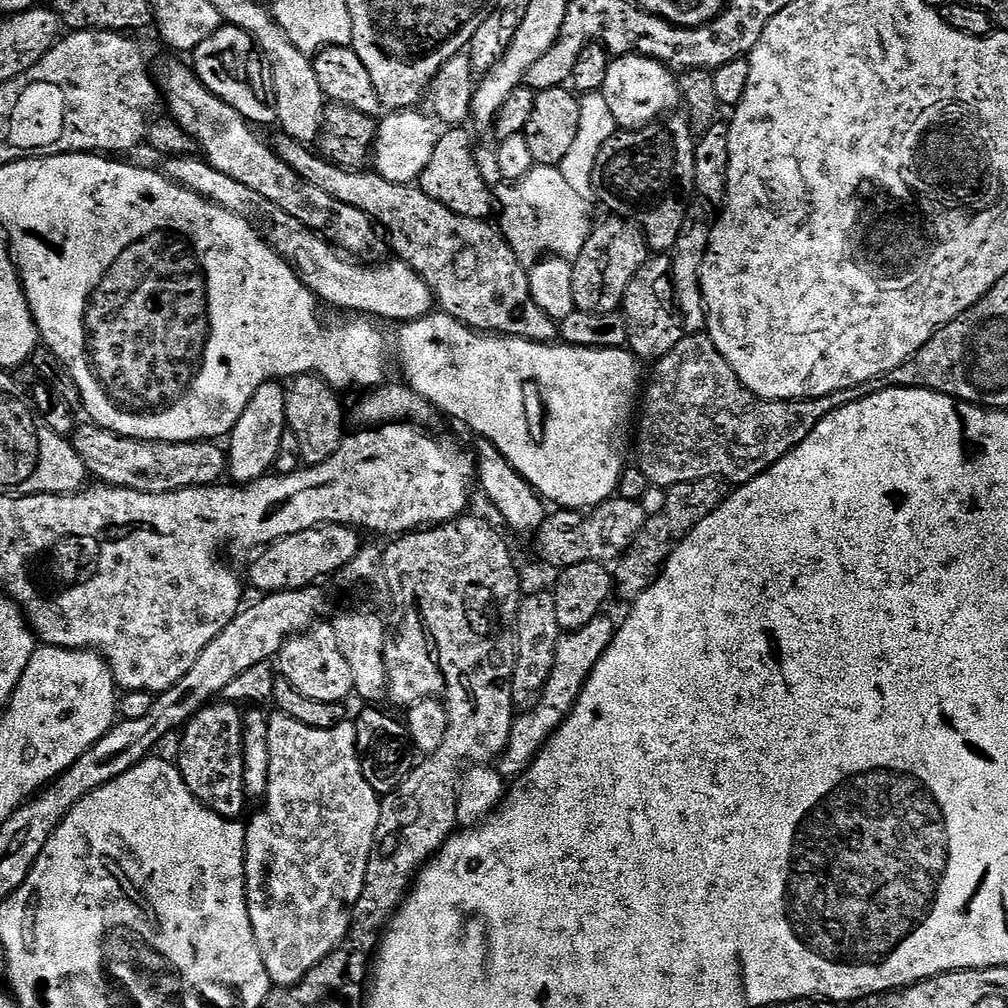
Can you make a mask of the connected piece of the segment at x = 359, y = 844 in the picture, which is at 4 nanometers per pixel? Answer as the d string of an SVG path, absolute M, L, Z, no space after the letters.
M283 714L269 715L270 726L270 774L268 785L262 797L264 812L260 812L252 821L247 821L244 833L244 889L248 895L248 913L250 926L254 926L254 938L258 942L258 954L262 954L262 966L266 966L269 981L276 988L289 988L296 984L314 966L318 966L327 956L341 944L352 926L352 907L362 894L362 886L366 878L366 866L370 862L372 847L376 841L378 818L380 817L381 797L366 782L362 774L360 756L356 753L355 723L345 722L333 728L311 728L294 718Z

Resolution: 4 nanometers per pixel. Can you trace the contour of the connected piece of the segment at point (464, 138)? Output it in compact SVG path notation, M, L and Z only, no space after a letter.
M452 126L439 133L434 154L430 154L430 166L420 175L418 187L430 198L442 202L454 214L462 214L466 218L488 220L494 208L494 192L488 189L488 180L472 153L472 136L464 126Z

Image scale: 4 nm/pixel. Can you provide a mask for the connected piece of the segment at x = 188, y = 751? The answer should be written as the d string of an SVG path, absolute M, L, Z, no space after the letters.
M232 702L206 704L190 718L182 729L178 767L190 794L198 798L205 808L225 818L240 818L244 812L244 718L241 709Z

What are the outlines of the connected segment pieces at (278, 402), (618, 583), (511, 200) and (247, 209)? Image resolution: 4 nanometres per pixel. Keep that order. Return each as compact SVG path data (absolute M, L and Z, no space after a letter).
M273 382L258 386L254 398L250 398L242 418L238 418L238 422L230 434L232 445L227 445L226 448L229 456L227 475L237 485L250 484L273 471L278 458L278 446L282 446L282 434L288 427L290 396L282 385L283 383Z
M711 476L694 482L682 482L678 486L667 489L666 506L660 514L649 516L642 526L638 538L626 550L626 554L614 564L614 592L625 602L636 600L660 576L664 564L670 554L681 544L688 535L709 516L722 502L728 499L730 488L721 477Z
M534 166L526 178L504 187L498 192L499 207L504 207L498 227L521 264L531 266L545 258L571 261L579 254L594 227L594 208L566 182L559 167Z
M189 154L165 161L162 165L164 175L181 184L183 188L194 190L207 200L212 200L218 206L228 208L234 214L249 220L253 228L264 237L265 242L296 271L296 275L312 291L317 301L324 303L325 300L336 308L349 308L352 314L363 314L381 321L396 320L392 322L421 320L433 311L434 297L430 286L409 264L380 262L373 266L341 254L314 230L298 222L294 214L286 214L282 206L274 206L270 198L262 198L262 194L250 190L250 186L234 182L230 174L222 174L222 170L218 170L199 155Z

